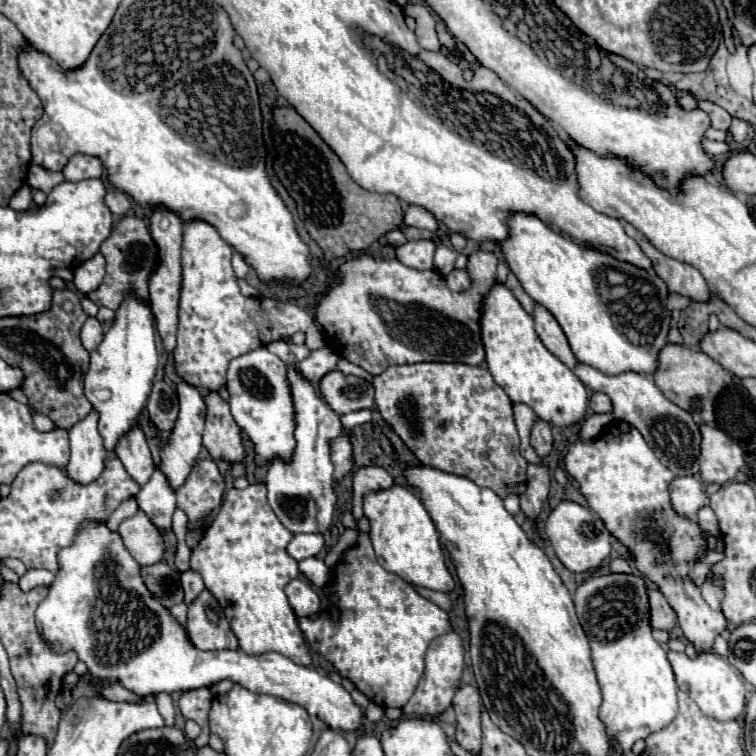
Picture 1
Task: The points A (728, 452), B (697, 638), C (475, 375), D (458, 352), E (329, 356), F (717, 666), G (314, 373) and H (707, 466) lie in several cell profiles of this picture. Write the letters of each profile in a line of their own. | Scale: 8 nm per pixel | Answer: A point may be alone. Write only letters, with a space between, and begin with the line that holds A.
A H
B
C
D
E G
F

